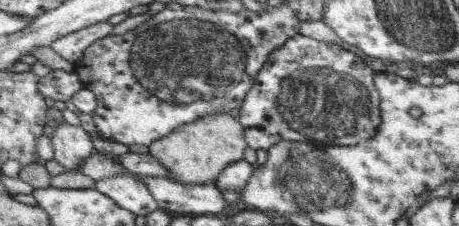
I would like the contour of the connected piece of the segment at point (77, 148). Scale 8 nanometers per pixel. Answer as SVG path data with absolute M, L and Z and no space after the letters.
M63 123L55 128L56 160L67 170L77 171L93 154L99 152L91 133L82 125Z

